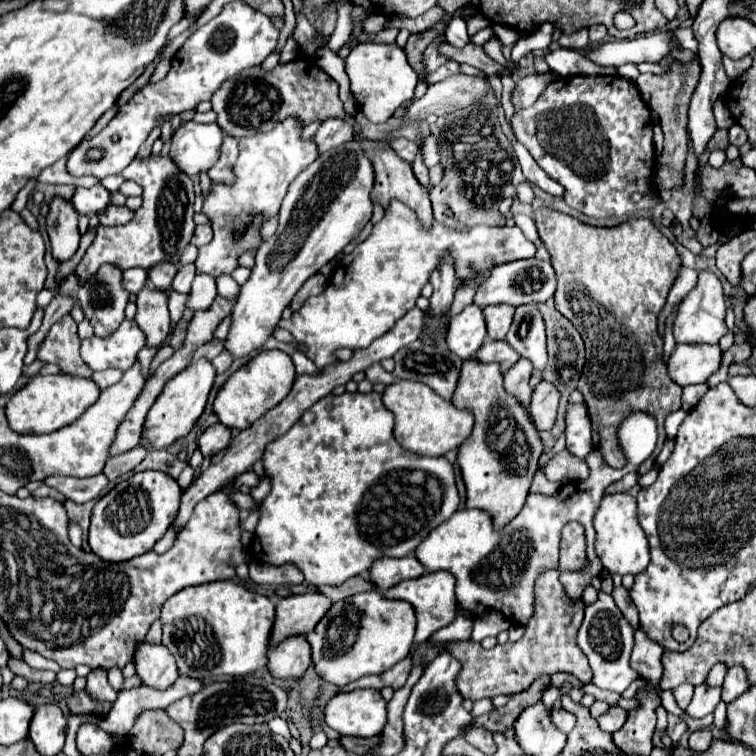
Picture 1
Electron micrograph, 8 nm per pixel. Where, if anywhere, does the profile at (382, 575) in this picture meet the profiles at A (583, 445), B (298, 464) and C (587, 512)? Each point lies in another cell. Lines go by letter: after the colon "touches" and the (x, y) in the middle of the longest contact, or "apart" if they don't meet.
A: apart
B: touches (388, 557)
C: touches (419, 562)

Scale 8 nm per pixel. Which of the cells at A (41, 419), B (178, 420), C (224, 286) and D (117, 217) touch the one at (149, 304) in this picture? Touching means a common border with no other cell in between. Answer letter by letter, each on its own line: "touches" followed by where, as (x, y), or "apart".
A: apart
B: apart
C: apart
D: apart

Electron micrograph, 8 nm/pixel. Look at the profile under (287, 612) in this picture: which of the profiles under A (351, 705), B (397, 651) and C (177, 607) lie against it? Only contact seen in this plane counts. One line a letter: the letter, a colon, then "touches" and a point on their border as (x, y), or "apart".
A: apart
B: touches (319, 619)
C: touches (274, 623)

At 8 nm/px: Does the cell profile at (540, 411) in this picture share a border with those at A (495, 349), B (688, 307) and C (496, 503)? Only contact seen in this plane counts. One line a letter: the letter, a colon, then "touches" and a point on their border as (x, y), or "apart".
A: apart
B: apart
C: touches (533, 422)

